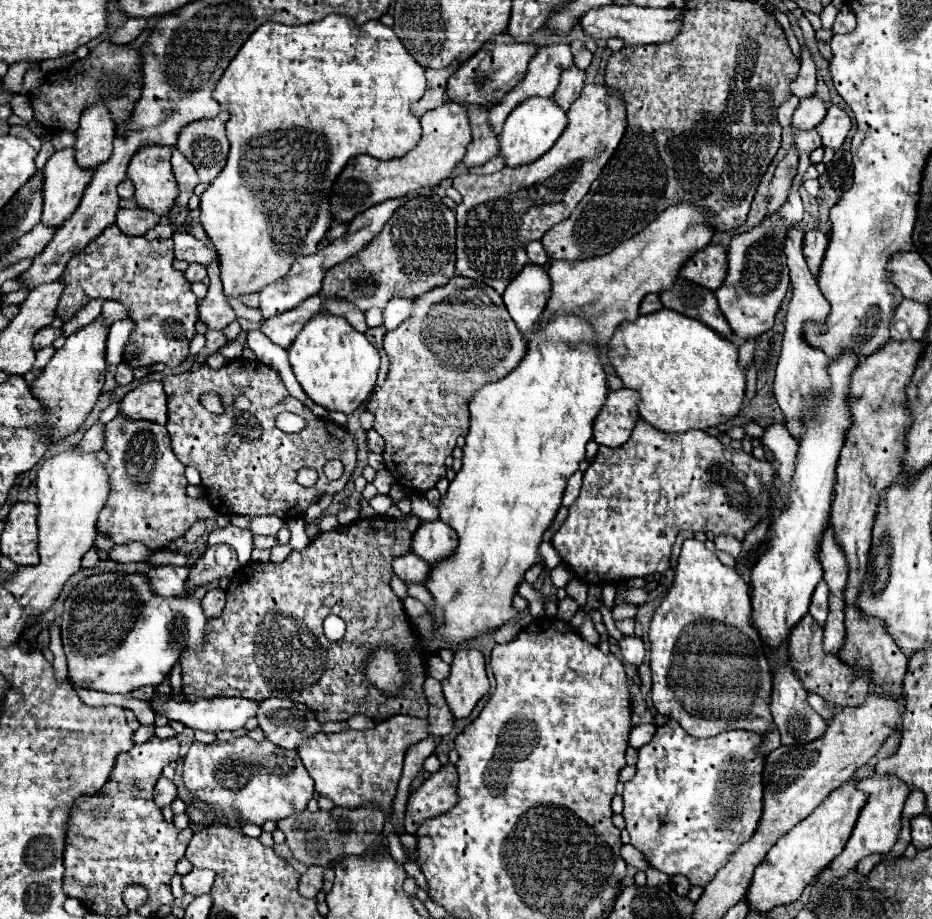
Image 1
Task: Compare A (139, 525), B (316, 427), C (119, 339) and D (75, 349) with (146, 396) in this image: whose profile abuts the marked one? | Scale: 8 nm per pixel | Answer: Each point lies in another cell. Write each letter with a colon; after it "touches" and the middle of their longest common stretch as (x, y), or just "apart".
A: touches (142, 418)
B: touches (167, 401)
C: apart
D: apart

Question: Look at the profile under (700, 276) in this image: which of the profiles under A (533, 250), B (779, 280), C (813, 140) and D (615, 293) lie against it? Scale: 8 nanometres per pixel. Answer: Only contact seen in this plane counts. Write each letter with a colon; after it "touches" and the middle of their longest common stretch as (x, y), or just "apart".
A: apart
B: touches (726, 270)
C: apart
D: touches (691, 258)

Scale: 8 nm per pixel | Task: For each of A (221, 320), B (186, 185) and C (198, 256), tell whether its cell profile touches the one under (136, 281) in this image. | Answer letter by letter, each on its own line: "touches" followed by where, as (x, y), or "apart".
A: touches (197, 309)
B: apart
C: touches (173, 248)

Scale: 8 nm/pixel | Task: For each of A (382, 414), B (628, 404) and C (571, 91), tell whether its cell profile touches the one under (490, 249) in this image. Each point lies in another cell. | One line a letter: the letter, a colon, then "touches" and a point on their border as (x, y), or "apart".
A: touches (479, 282)
B: apart
C: touches (577, 98)

